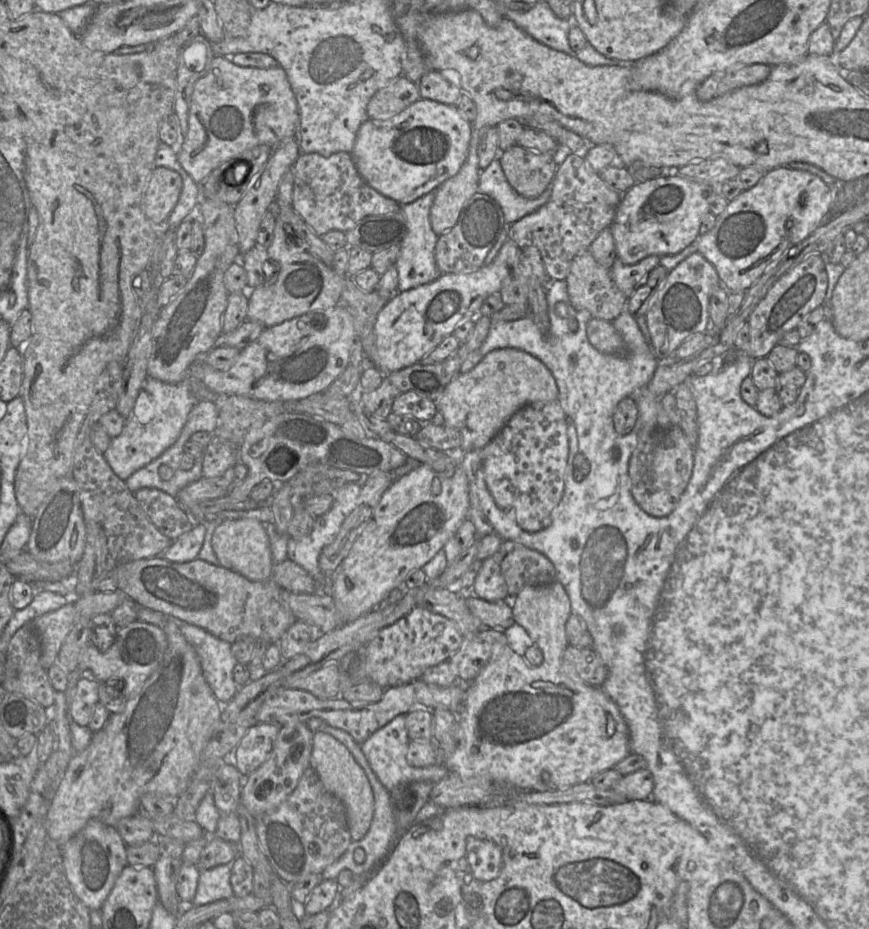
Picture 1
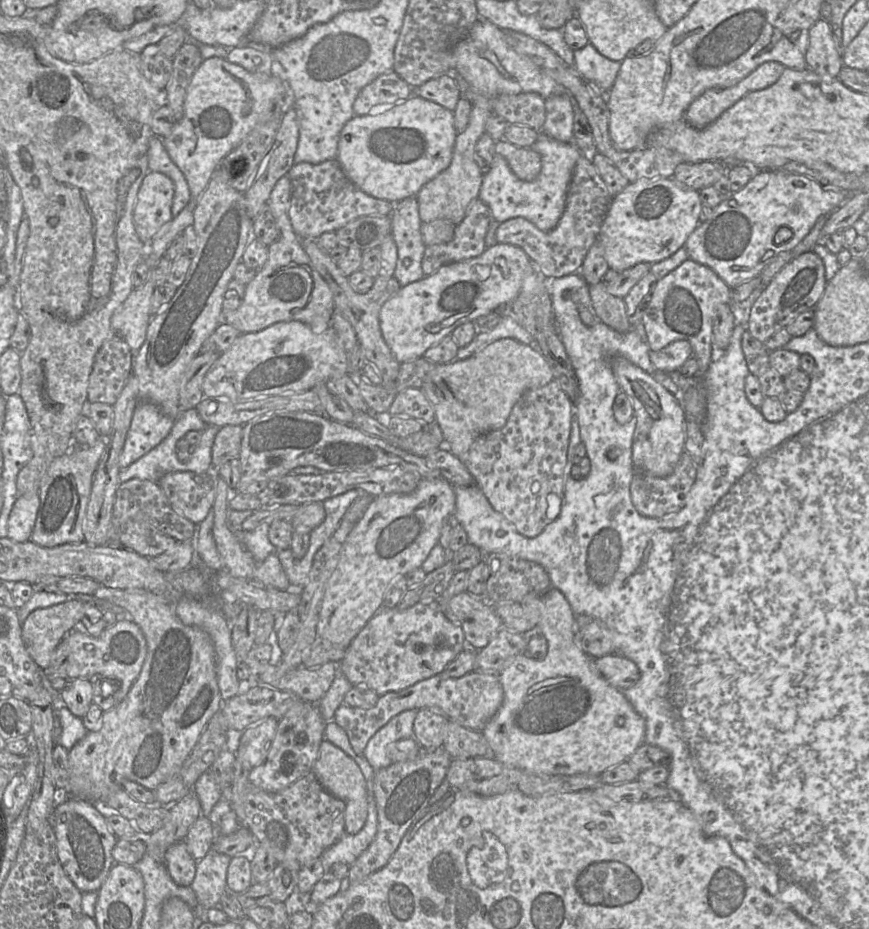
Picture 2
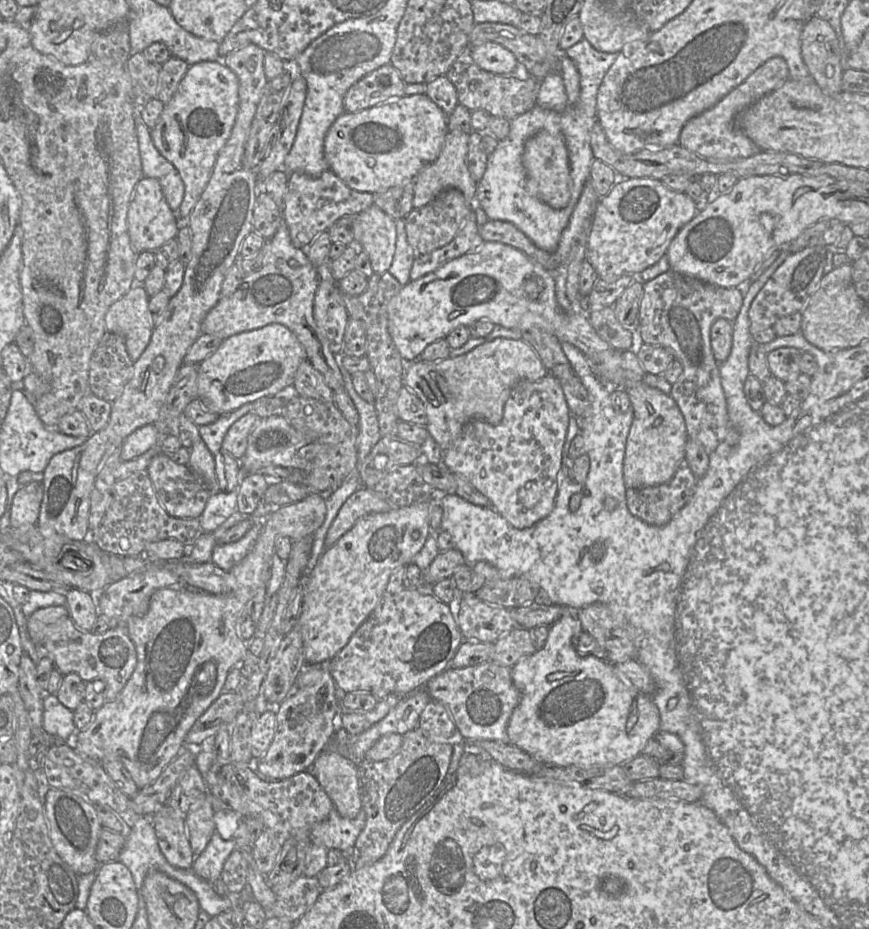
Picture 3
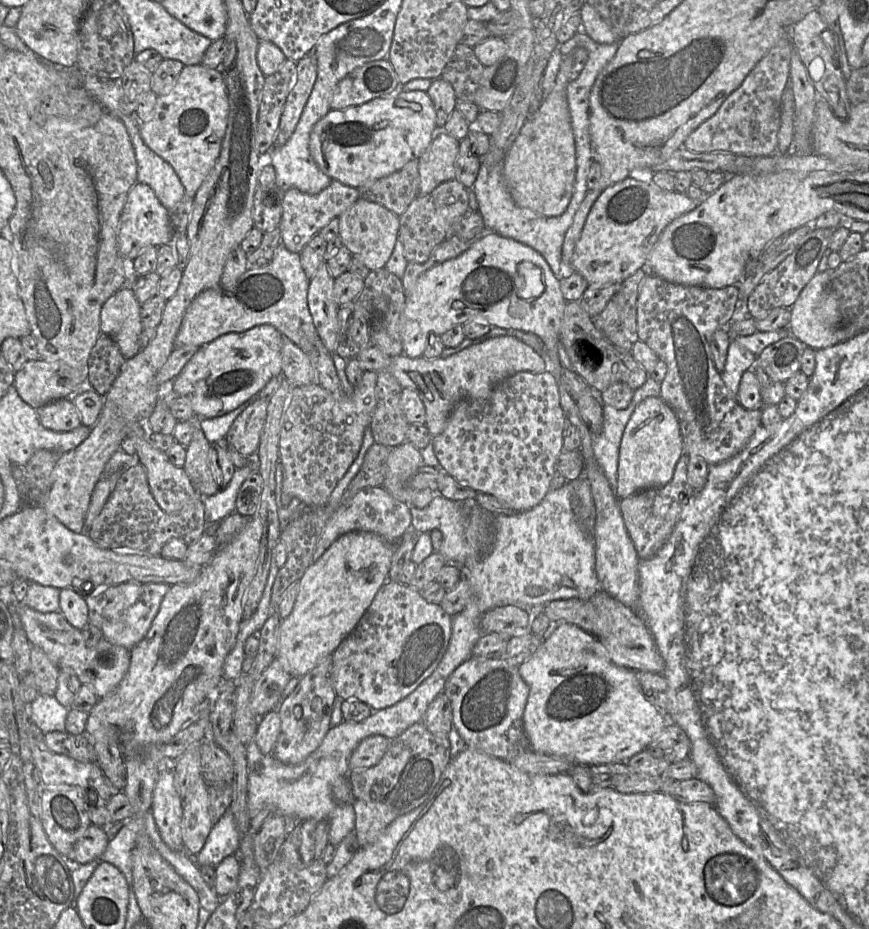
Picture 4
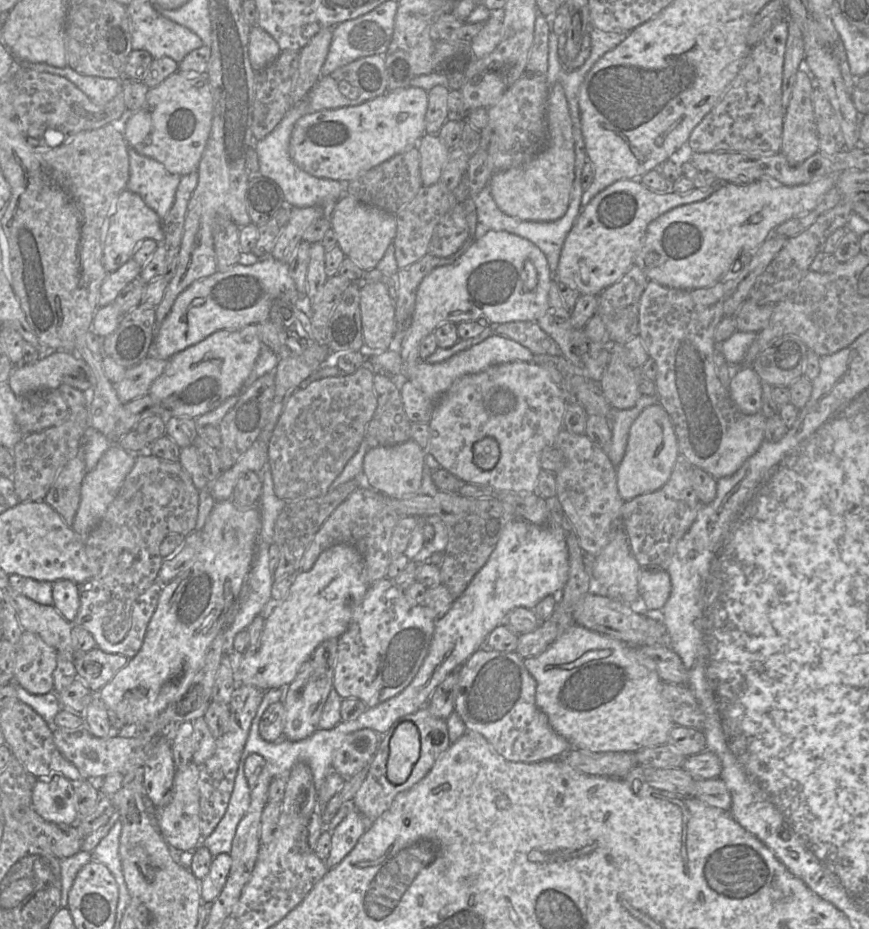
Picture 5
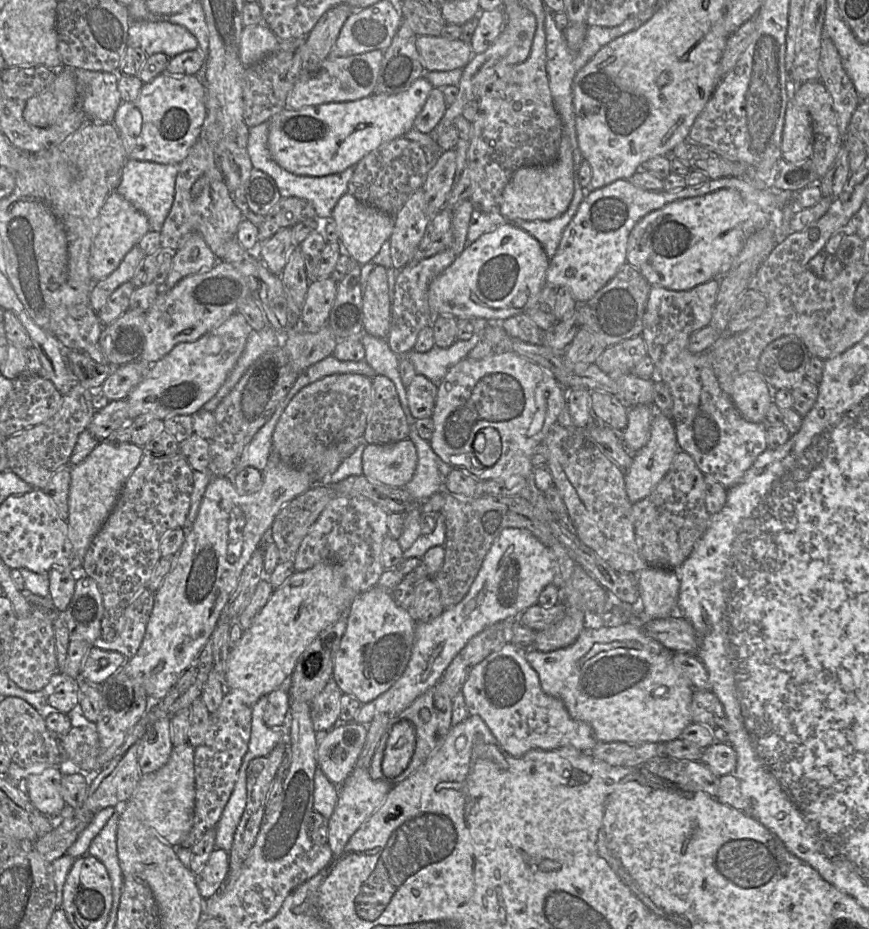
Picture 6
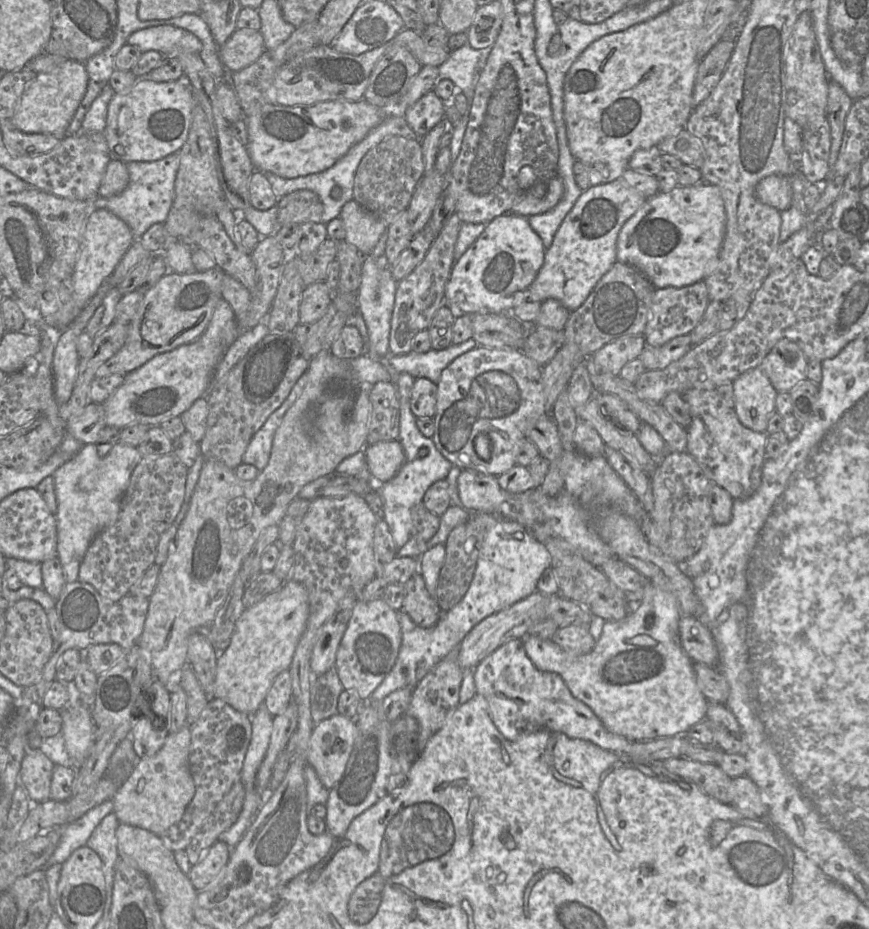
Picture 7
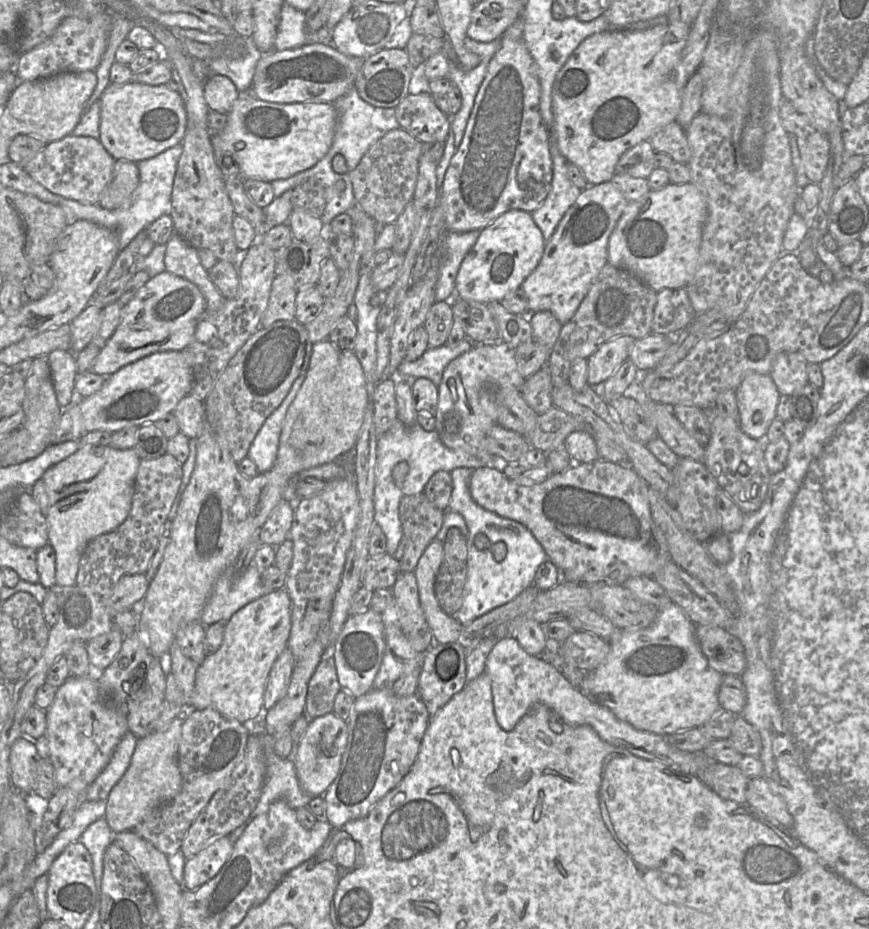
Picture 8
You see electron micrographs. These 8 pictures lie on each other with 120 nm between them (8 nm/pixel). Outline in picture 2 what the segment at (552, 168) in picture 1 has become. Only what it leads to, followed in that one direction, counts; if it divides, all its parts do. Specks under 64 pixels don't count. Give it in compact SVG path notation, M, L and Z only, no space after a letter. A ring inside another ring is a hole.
M502 139L496 141L495 151L505 158L511 171L522 181L532 182L541 172L541 156L531 148L519 147Z

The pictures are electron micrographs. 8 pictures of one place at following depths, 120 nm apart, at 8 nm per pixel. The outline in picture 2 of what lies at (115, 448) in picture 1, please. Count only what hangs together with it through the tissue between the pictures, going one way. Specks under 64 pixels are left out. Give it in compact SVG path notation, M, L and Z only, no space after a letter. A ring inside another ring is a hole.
M139 401L135 407L131 424L119 455L118 464L120 469L127 468L156 447L170 433L174 423L175 419L164 414L155 403L150 401Z

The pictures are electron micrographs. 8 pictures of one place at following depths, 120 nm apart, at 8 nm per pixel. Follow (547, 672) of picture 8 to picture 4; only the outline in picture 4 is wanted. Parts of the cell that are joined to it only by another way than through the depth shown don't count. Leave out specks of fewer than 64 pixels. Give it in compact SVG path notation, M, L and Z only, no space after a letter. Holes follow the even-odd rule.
M470 657L451 674L443 690L451 703L453 727L467 747L504 761L513 761L531 750L523 728L523 712L529 695L529 686L519 674L518 666L510 664L505 658Z

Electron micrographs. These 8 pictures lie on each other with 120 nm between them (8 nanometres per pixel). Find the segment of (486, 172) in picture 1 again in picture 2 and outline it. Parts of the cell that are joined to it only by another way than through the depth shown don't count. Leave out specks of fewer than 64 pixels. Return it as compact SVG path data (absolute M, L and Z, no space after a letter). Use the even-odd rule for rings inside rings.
M543 132L539 133L536 142L530 148L540 154L542 160L541 172L534 181L520 180L511 171L505 158L495 154L490 170L483 176L479 198L489 207L492 217L498 223L521 217L539 230L549 232L557 226L563 215L574 168L583 153L574 143L557 141Z

